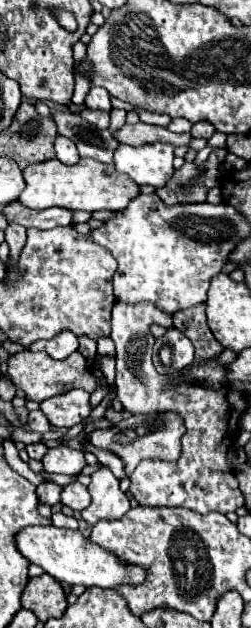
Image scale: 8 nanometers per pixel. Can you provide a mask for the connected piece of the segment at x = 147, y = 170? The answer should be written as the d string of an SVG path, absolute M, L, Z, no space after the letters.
M121 144L115 150L115 170L127 174L135 184L149 184L153 188L163 188L171 180L173 168L173 146L171 144L145 144L127 146Z

